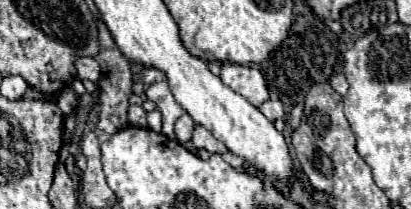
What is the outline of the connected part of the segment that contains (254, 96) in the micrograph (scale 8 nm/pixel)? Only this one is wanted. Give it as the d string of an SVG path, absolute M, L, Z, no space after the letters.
M224 63L220 79L240 93L244 99L248 99L254 107L260 107L264 101L268 101L268 87L262 73L252 65L236 65L236 63Z

